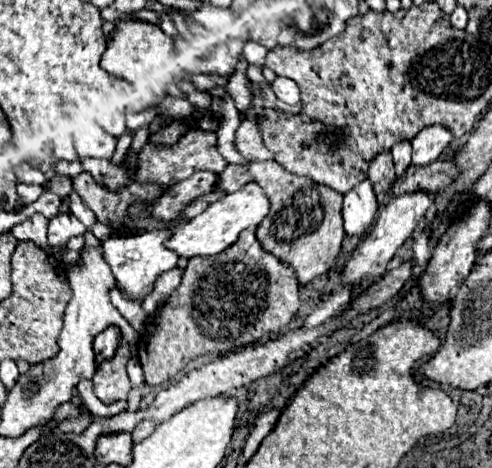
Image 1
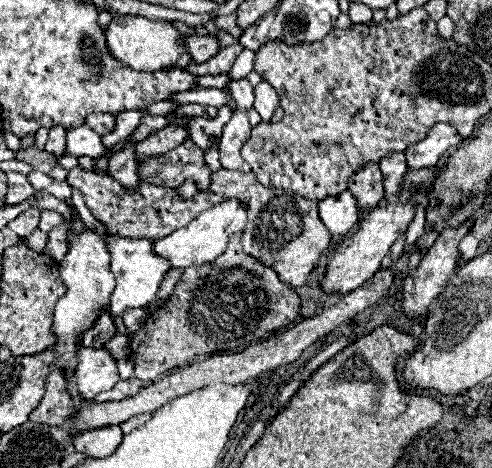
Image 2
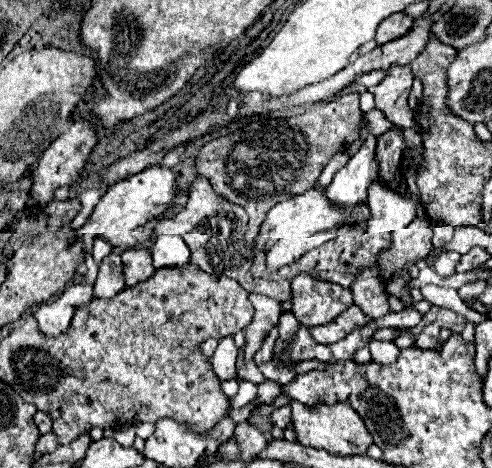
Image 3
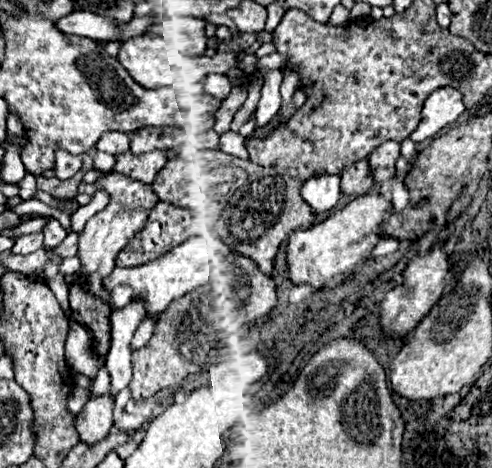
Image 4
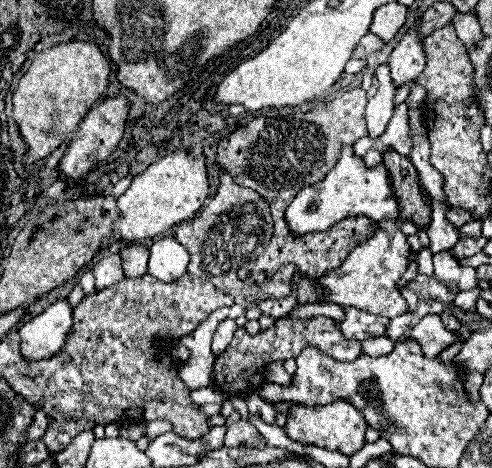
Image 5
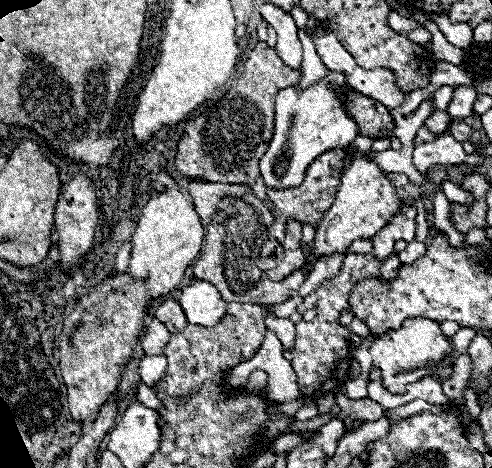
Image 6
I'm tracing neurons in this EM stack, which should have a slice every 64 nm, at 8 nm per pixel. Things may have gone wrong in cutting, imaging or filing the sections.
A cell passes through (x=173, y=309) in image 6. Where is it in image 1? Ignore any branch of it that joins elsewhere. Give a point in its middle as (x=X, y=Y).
(x=382, y=174)

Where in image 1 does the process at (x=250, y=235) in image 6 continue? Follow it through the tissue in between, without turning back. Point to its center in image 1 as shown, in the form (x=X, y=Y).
(x=308, y=226)

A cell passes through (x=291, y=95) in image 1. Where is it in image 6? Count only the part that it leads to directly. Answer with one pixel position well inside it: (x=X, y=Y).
(x=283, y=329)

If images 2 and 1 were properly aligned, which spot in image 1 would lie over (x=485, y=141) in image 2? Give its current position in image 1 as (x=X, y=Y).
(x=484, y=139)

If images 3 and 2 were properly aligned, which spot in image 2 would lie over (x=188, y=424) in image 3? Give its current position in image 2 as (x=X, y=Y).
(x=294, y=33)

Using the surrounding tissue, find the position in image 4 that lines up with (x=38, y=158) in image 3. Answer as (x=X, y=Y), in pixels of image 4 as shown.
(x=454, y=278)

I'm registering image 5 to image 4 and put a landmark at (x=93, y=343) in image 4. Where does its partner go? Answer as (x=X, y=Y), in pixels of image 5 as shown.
(x=400, y=145)

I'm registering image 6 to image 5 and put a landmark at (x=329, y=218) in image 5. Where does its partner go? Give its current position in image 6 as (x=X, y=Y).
(x=301, y=170)

